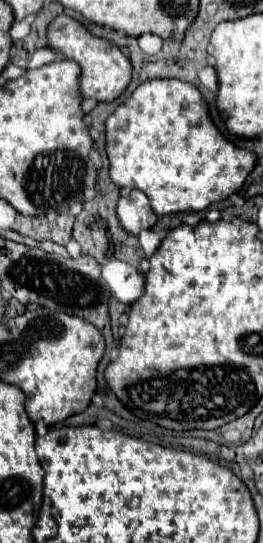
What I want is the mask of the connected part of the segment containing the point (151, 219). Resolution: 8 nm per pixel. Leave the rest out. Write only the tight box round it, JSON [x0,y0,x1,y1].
[118,190,158,236]

